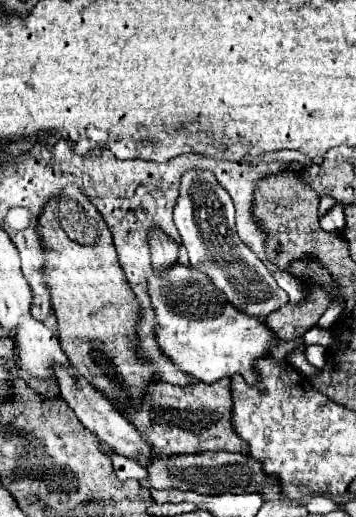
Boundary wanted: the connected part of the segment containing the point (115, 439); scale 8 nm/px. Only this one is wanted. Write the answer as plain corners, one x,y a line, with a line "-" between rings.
55,366
55,372
59,376
61,398
71,406
71,410
77,414
81,424
89,432
93,432
99,440
103,440
103,444
111,444
111,448
115,448
115,454
121,454
125,458
133,458
133,460
141,462
143,466
151,464
151,460
157,458
157,456
151,456
151,452
147,452
147,446
143,444
143,440
139,440
139,432
135,432
135,428
131,428
131,424
127,424
125,416
121,416
115,410
115,406
101,392
97,392
91,384
83,382
81,378
79,378
79,382
75,382
61,366

